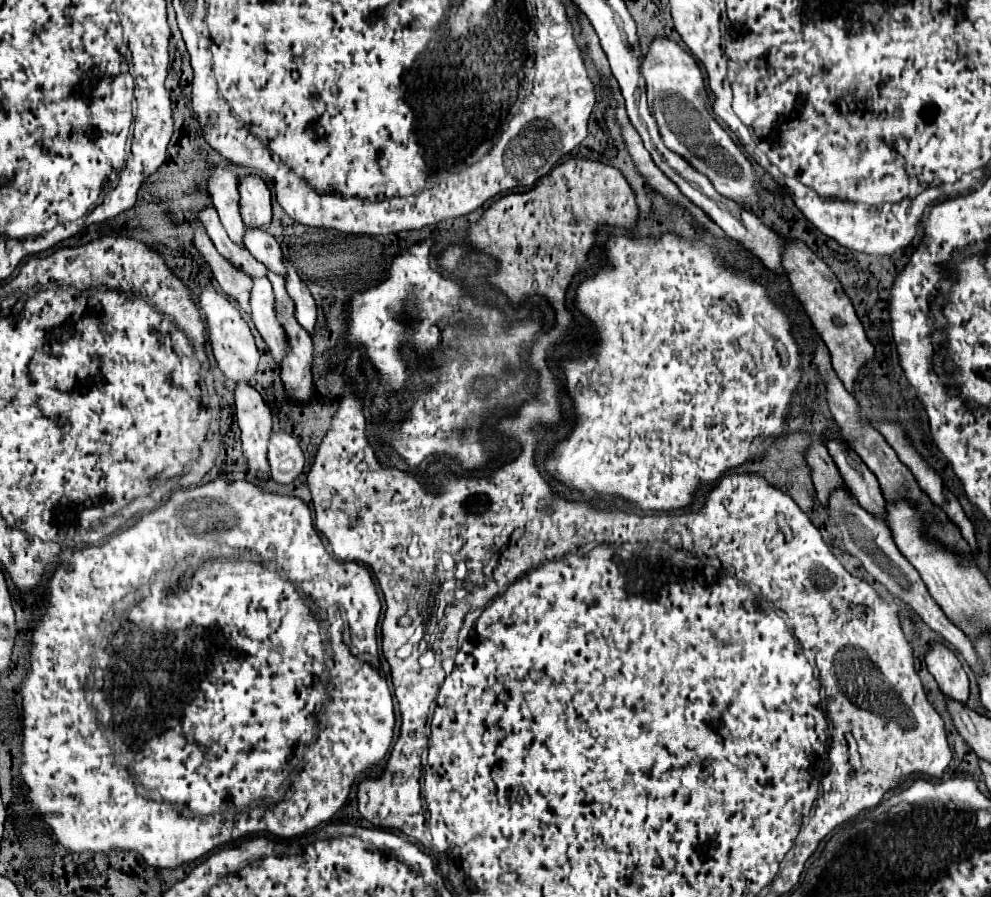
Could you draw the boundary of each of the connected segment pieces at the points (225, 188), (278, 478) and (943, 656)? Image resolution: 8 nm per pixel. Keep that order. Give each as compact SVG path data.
M212 168L210 180L208 180L208 190L214 202L214 208L220 216L222 226L226 228L230 240L240 244L244 248L244 232L246 226L242 224L240 218L240 206L238 206L238 180L232 172L224 168Z
M272 432L268 460L272 468L272 480L278 484L294 482L304 468L304 454L298 442L286 432Z
M936 644L926 654L926 666L928 666L928 672L936 678L944 696L966 704L970 694L968 676L952 650L948 650L942 644Z

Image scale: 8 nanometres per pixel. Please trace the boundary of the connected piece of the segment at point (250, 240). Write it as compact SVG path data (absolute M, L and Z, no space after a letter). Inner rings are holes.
M246 232L246 248L270 272L276 272L282 278L286 278L286 266L282 262L282 250L280 250L280 246L272 234L268 234L268 232Z

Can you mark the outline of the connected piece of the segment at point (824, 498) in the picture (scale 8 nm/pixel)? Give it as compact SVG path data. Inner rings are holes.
M816 444L814 448L810 448L806 460L812 468L812 480L814 480L814 486L816 486L818 500L822 502L822 506L828 508L830 496L836 490L846 488L846 484L842 480L842 474L838 470L838 466L834 464L832 456L828 454L826 446L822 446L822 444Z

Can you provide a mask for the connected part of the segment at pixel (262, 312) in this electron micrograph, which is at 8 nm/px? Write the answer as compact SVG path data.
M254 280L250 306L252 306L252 322L256 324L256 330L260 332L262 340L268 346L268 352L276 360L278 368L284 360L284 356L290 352L288 336L282 328L282 324L276 318L274 310L274 292L270 280Z

